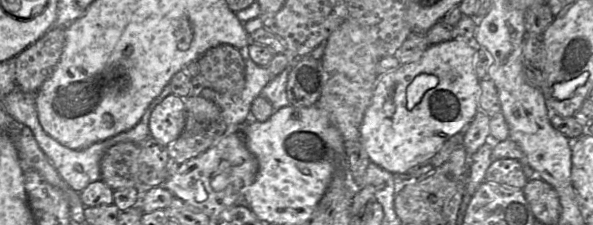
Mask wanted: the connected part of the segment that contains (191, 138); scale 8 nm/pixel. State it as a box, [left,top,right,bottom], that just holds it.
[166,95,227,164]

